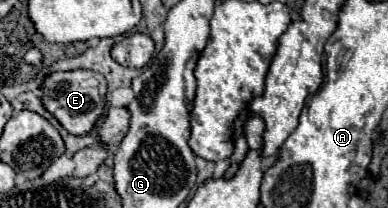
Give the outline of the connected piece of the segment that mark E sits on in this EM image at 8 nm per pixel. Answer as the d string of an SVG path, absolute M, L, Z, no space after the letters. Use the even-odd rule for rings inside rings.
M76 69L76 71L60 71L46 77L42 87L44 107L60 121L60 125L72 135L86 135L94 129L96 121L104 113L106 101L106 81L98 73Z

